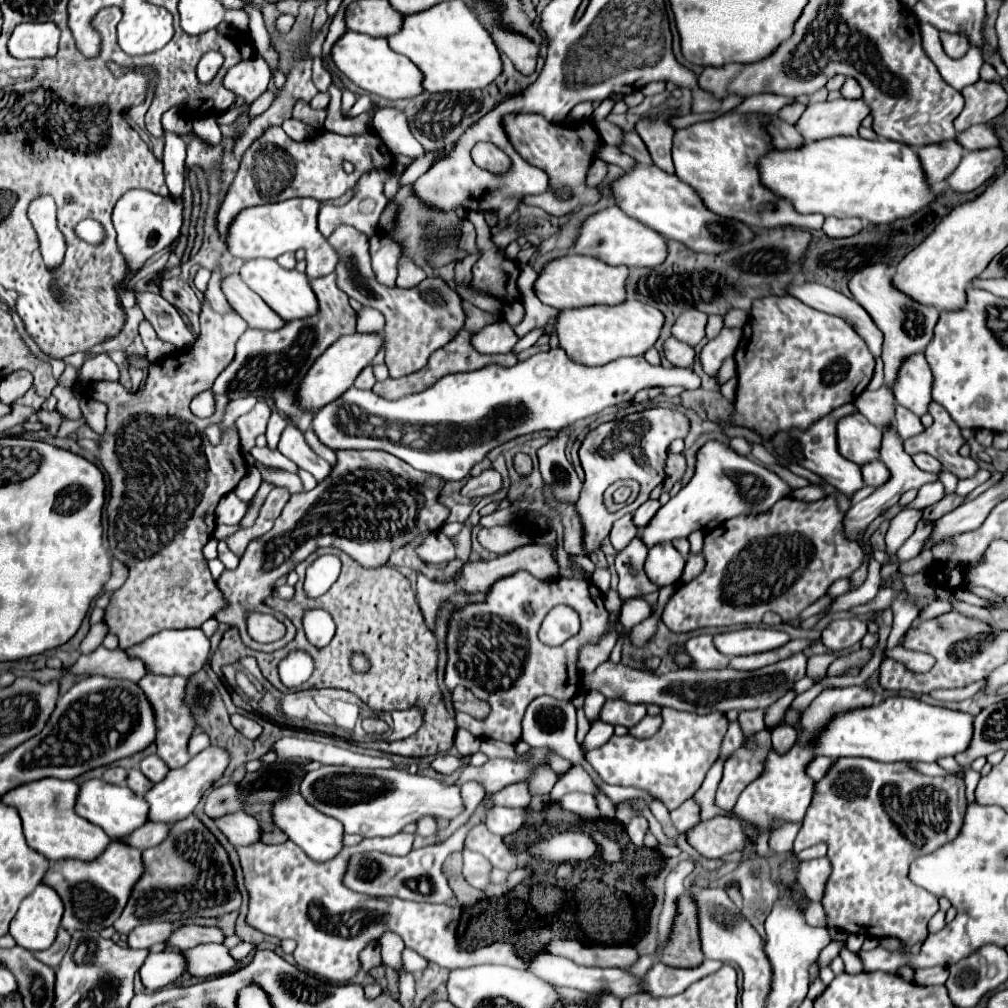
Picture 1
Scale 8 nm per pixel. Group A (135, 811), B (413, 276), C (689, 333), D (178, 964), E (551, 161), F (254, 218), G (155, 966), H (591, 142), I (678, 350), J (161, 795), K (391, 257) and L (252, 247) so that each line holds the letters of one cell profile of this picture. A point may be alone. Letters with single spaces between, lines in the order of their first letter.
A
B
C
D G
E H
F L
I
J
K

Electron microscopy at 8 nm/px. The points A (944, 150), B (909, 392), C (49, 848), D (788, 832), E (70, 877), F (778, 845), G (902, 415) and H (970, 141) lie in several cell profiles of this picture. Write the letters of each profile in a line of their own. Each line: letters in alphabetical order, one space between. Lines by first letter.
A
B
C
D F
E
G
H

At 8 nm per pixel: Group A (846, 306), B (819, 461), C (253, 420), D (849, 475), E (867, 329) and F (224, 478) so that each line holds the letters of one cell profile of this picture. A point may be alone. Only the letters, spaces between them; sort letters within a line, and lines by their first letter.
A E
B D
C
F

